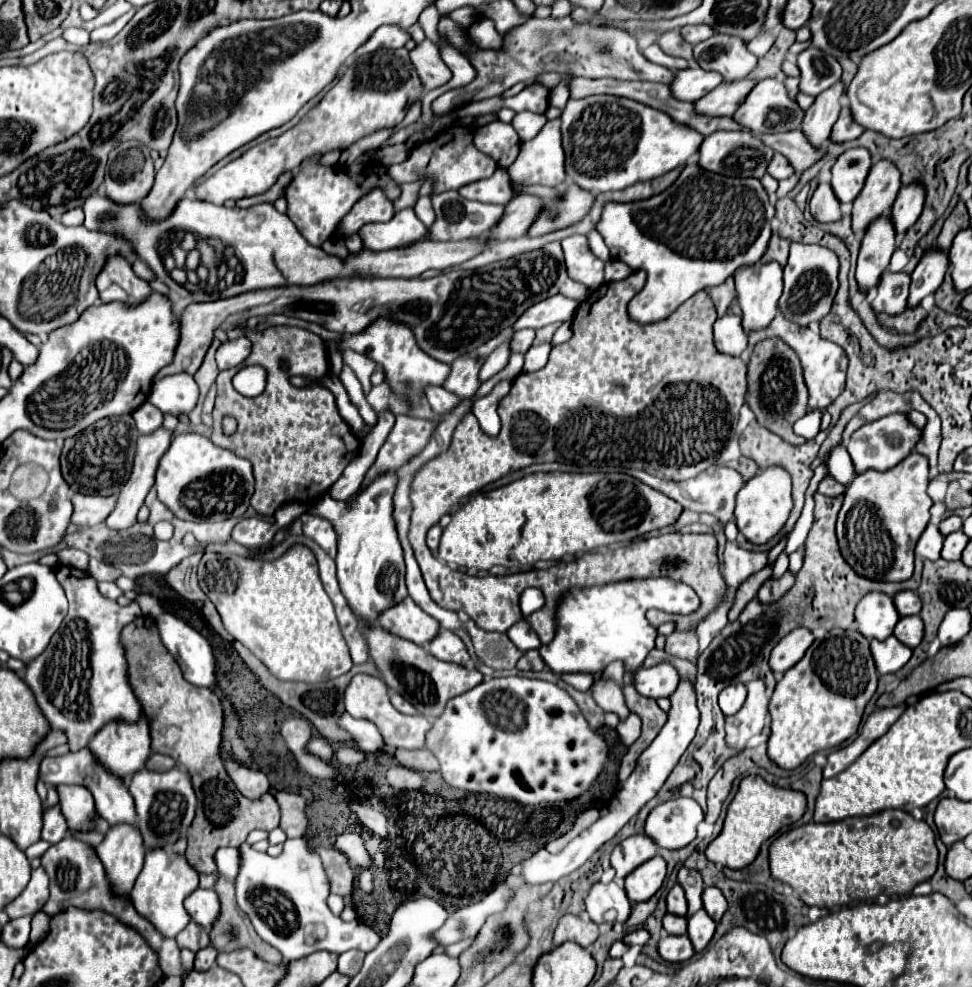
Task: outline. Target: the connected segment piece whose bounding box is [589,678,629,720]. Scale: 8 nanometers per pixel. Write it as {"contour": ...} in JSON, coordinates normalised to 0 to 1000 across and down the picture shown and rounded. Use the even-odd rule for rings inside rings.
{"contour":[[[614,687],[606,701],[608,701],[610,707],[616,705],[616,707],[614,707],[614,713],[616,713],[622,721],[633,721],[633,723],[637,723],[639,729],[647,723],[647,717],[645,717],[645,713],[643,713],[643,705],[641,705],[641,695],[637,695],[633,689]]]}

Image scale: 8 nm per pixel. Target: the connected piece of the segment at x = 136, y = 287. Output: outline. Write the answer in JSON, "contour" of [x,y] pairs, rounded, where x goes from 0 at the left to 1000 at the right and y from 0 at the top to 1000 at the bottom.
{"contour":[[[120,259],[112,261],[104,278],[100,278],[100,296],[104,306],[143,308],[155,298],[155,292],[149,284],[139,280],[135,267],[129,265],[129,261]]]}

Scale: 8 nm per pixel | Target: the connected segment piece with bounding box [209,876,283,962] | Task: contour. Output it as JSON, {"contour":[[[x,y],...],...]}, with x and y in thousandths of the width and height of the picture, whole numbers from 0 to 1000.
{"contour":[[[229,888],[221,896],[221,904],[227,912],[227,928],[221,934],[217,948],[217,958],[225,965],[238,965],[244,960],[258,960],[266,971],[277,975],[289,975],[289,967],[281,963],[275,954],[271,954],[264,944],[260,942],[252,924],[246,922],[242,914],[242,900],[240,894],[234,894]]]}

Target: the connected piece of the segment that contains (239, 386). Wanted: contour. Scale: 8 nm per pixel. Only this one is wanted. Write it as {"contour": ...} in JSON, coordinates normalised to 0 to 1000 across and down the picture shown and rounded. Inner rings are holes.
{"contour":[[[252,371],[240,383],[240,391],[246,399],[266,401],[273,393],[273,375],[269,371]]]}

